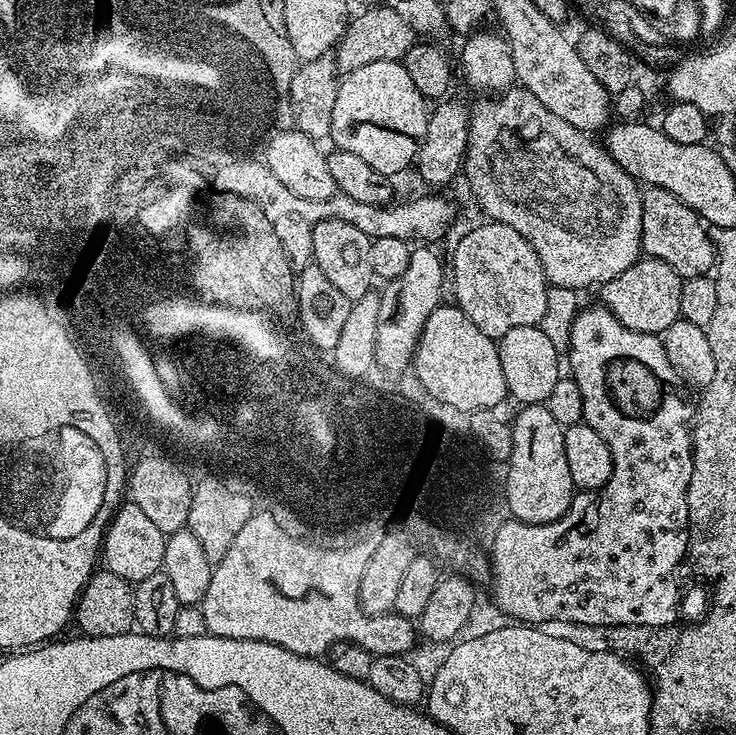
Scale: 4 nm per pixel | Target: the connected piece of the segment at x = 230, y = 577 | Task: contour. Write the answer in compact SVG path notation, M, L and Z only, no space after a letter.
M260 516L260 520L251 520L248 523L248 528L240 530L240 536L234 538L232 552L226 553L226 558L212 569L210 590L206 590L202 601L209 633L213 636L234 638L235 640L270 642L299 656L311 656L313 658L323 657L332 645L340 640L353 640L355 644L362 646L373 656L402 656L411 653L411 648L416 644L416 636L418 637L418 628L409 617L402 616L395 610L384 612L381 616L371 616L360 605L360 583L362 582L362 570L366 570L366 562L370 558L368 552L372 552L372 536L368 536L368 540L360 540L360 544L352 544L352 548L336 548L336 552L324 552L324 548L311 548L308 544L296 544L296 540L288 540L288 536L284 536L284 532L280 532L280 528L276 528L276 524L272 524L272 520L268 520L268 516Z

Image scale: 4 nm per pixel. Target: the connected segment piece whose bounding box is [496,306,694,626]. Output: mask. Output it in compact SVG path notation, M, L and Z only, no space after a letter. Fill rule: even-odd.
M597 306L597 308L584 308L581 307L579 311L576 313L576 317L572 319L572 331L566 341L567 347L572 347L569 352L566 352L566 364L572 367L571 375L574 377L576 381L576 385L578 386L578 390L582 390L582 402L584 403L584 414L582 417L583 423L590 425L598 435L603 438L605 442L610 446L610 450L612 451L612 473L610 474L610 478L608 479L608 483L604 485L603 488L599 490L594 490L594 498L596 498L596 502L598 502L598 510L600 510L600 530L596 532L598 534L598 538L596 538L596 542L586 542L586 544L582 544L582 548L586 548L586 550L580 550L580 552L576 552L574 550L574 538L572 538L572 542L570 542L570 546L564 542L562 544L562 548L560 548L560 520L555 520L554 522L550 522L549 524L545 524L543 528L520 528L520 524L508 524L508 528L504 528L504 532L500 532L500 536L496 540L496 596L500 600L500 604L504 604L504 608L508 608L508 612L512 612L515 616L528 616L528 626L544 626L547 625L547 620L557 620L557 622L563 621L592 621L593 623L611 623L612 625L618 626L666 626L667 624L673 624L675 620L678 618L678 605L681 601L681 593L677 590L676 592L676 584L672 581L672 575L675 574L676 571L680 568L680 563L685 563L686 557L688 556L688 487L690 486L690 478L692 477L692 457L694 455L694 436L690 431L690 421L693 419L694 412L688 409L688 404L683 400L682 397L676 393L676 388L672 383L677 383L678 377L676 371L672 369L672 363L668 361L666 358L666 350L664 349L664 341L661 339L659 335L650 333L650 332L639 332L638 330L630 330L626 327L615 316L613 312L609 310L609 308L603 306ZM576 554L582 554L584 556L584 560L582 558L574 558Z

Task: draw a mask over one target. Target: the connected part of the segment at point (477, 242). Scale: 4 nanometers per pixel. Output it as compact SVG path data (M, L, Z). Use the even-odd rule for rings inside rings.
M484 222L481 228L468 232L456 244L456 253L450 260L450 280L456 283L455 303L469 318L489 334L503 334L514 326L527 324L539 325L540 319L546 314L546 302L550 285L544 273L538 254L530 246L518 230L505 224Z

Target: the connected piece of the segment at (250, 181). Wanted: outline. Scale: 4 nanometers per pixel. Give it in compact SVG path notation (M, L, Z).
M233 160L228 168L222 168L222 178L226 182L226 186L236 189L238 192L244 192L246 195L256 197L267 208L268 215L271 220L275 220L273 224L274 230L280 231L284 237L284 244L290 249L293 254L294 262L304 262L312 255L312 231L314 226L320 220L341 220L342 222L350 222L354 226L358 226L358 230L362 230L362 234L371 236L373 240L378 238L402 238L412 242L436 242L432 240L440 240L448 232L448 227L452 224L452 219L455 218L456 212L452 209L452 204L444 196L416 196L413 200L404 200L401 204L397 202L389 203L387 206L377 206L370 203L358 202L358 198L350 198L342 191L336 191L328 200L307 200L301 201L293 199L293 196L287 195L281 189L277 180L269 175L268 171L261 168L253 162L245 160Z

